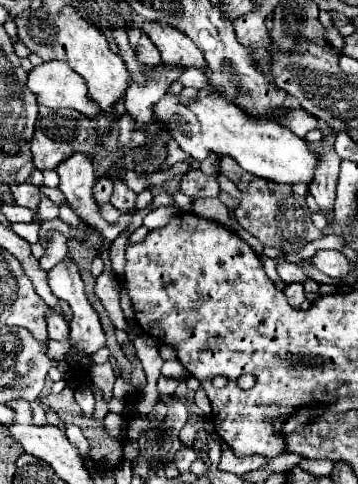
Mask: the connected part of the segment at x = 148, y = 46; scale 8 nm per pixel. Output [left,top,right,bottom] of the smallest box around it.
[137,33,161,65]

